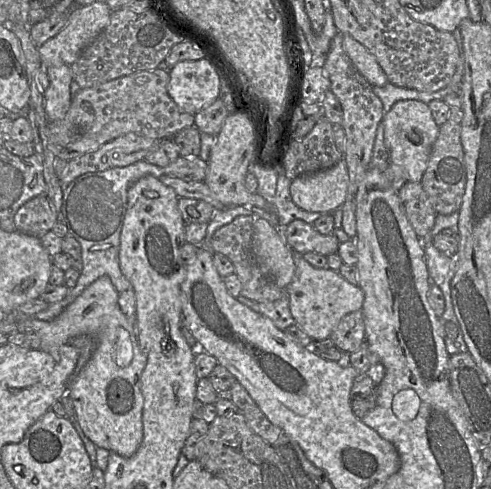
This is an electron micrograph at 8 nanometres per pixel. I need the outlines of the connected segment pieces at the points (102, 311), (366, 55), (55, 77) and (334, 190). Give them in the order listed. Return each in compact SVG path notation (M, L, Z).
M101 276L97 280L95 280L92 284L90 284L71 304L69 304L60 315L50 321L41 321L34 317L21 317L16 318L18 331L26 333L28 331L35 331L40 339L41 339L41 349L50 353L51 355L58 355L59 349L61 346L70 343L73 339L81 336L91 336L94 337L96 342L93 347L91 347L91 355L89 359L85 362L85 364L76 372L76 368L71 376L70 387L68 391L68 399L71 399L75 408L76 417L78 420L81 429L83 430L86 437L91 440L96 447L101 447L109 450L110 452L117 453L123 457L131 457L133 456L137 449L139 448L142 440L143 440L143 422L142 422L142 412L143 412L143 396L140 389L140 379L142 372L146 365L146 354L142 350L138 337L137 337L137 329L136 329L136 319L135 323L133 320L128 318L120 309L118 304L118 292L112 284L110 278L108 276Z
M343 34L342 47L350 61L371 86L385 86L389 83L386 74L374 55L349 34Z
M68 65L53 66L46 69L49 86L43 95L44 112L49 121L62 120L72 102L71 68Z
M342 158L331 168L293 179L289 190L292 201L299 208L327 214L342 208L348 186L348 168Z

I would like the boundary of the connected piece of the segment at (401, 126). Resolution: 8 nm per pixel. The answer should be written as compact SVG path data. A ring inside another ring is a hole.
M418 100L398 101L384 114L382 121L390 163L403 168L407 181L421 182L439 133L439 126L433 119L429 105Z

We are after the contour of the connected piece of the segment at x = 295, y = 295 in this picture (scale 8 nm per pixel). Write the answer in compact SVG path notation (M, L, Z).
M293 252L293 257L295 271L287 289L290 312L297 325L313 340L328 339L344 316L362 309L364 292L358 284L349 283L337 271L315 268L299 253Z

